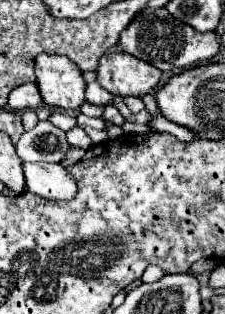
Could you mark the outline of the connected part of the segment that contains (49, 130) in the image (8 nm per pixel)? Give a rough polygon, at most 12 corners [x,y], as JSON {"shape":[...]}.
{"shape":[[50,121],[16,143],[22,161],[60,163],[70,145]]}

